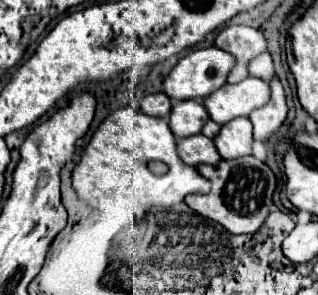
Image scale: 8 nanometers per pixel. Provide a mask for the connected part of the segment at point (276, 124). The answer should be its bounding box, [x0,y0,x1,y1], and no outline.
[249,79,287,143]

